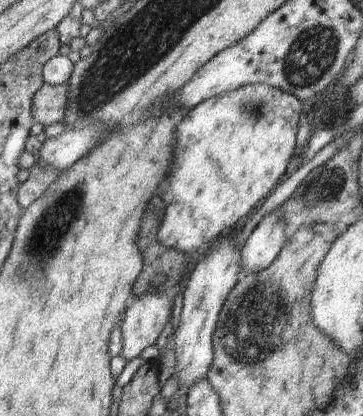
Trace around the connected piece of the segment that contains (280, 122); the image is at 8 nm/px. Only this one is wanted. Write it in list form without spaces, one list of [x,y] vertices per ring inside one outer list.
[[[264,83],[246,85],[191,108],[176,127],[177,141],[168,180],[160,184],[166,212],[158,238],[168,248],[188,252],[239,226],[275,190],[297,155],[296,132],[302,104],[291,94]]]

